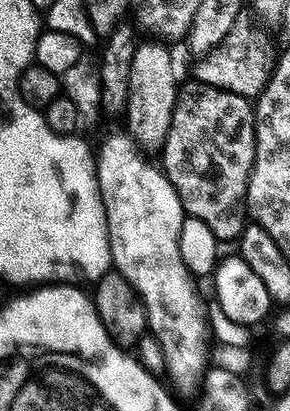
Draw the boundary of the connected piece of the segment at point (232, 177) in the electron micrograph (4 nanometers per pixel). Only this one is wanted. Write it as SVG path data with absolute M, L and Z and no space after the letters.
M192 83L180 89L171 114L171 126L167 130L165 147L159 152L159 164L181 200L184 215L207 222L207 226L211 226L211 234L215 234L218 241L236 241L247 224L243 205L249 189L249 176L253 173L253 165L257 159L259 132L258 129L253 129L255 108L250 97L240 96L210 84Z

